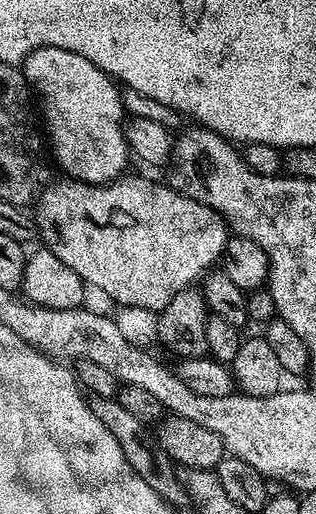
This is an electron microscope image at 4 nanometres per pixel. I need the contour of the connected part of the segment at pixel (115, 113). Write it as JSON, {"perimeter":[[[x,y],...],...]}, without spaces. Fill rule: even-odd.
{"perimeter":[[[37,47],[31,55],[27,55],[20,64],[20,70],[26,77],[27,83],[30,84],[33,94],[42,98],[42,107],[46,110],[46,127],[44,123],[44,131],[48,136],[48,147],[54,150],[54,159],[63,167],[65,174],[72,179],[79,179],[82,183],[110,183],[114,179],[119,178],[127,170],[126,159],[128,160],[128,148],[126,145],[126,134],[124,132],[124,112],[122,109],[122,95],[120,87],[115,80],[109,75],[105,75],[103,71],[96,65],[92,65],[92,61],[88,61],[88,57],[80,57],[80,53],[72,53],[68,49],[56,49],[55,47]]]}

